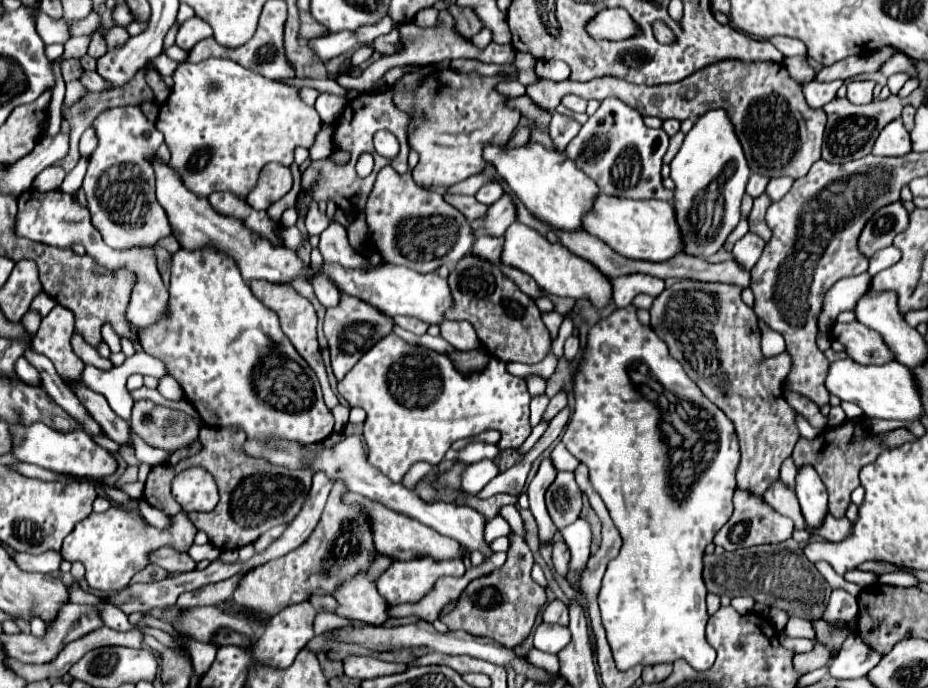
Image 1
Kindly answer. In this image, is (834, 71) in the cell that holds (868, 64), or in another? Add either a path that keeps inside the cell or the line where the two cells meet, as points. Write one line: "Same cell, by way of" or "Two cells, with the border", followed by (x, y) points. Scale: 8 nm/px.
Same cell, by way of (852, 70)

